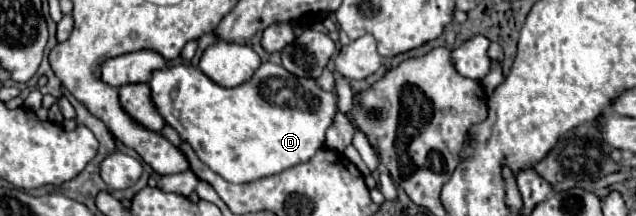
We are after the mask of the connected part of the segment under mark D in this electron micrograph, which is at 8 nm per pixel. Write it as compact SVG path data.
M261 63L251 81L233 89L213 83L207 75L191 65L177 65L155 71L149 87L153 103L163 119L179 131L183 141L191 143L197 157L205 165L231 183L257 181L307 163L317 153L317 149L325 145L325 131L335 123L337 113L337 93L323 91L315 79L293 77L275 63Z

